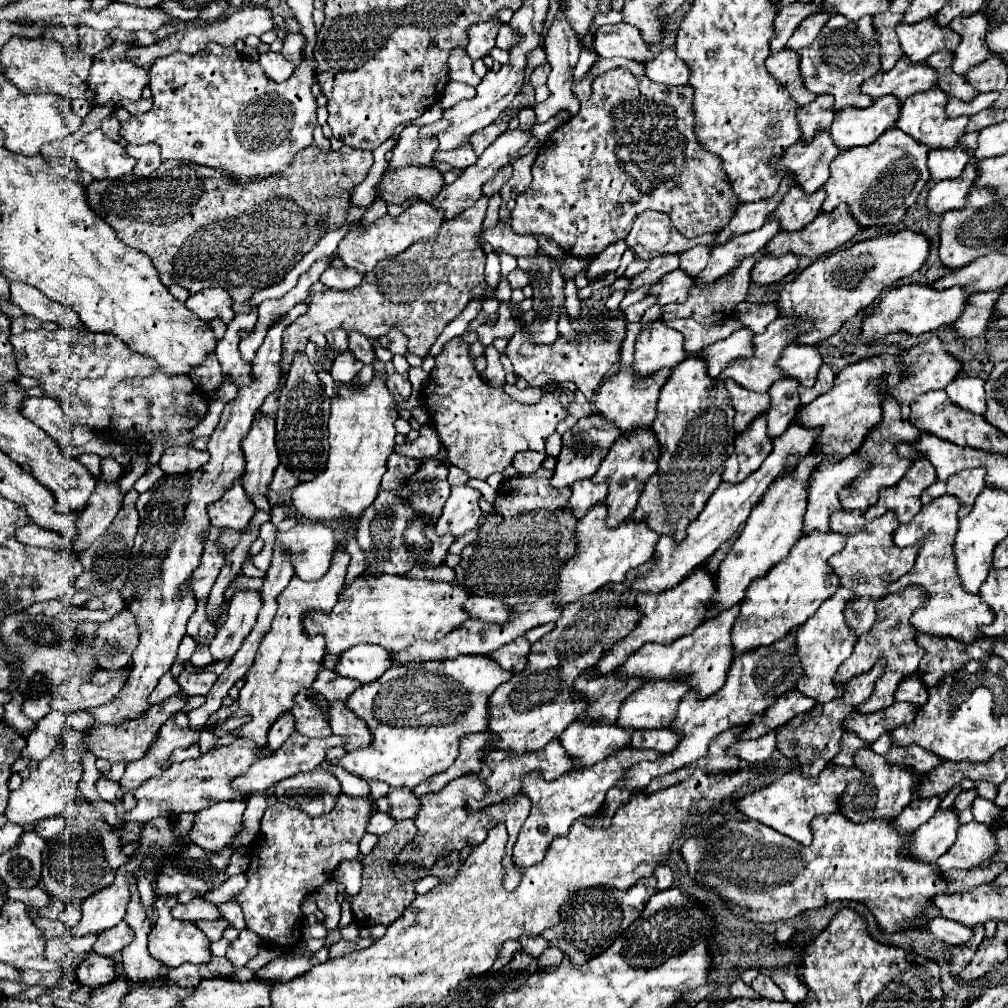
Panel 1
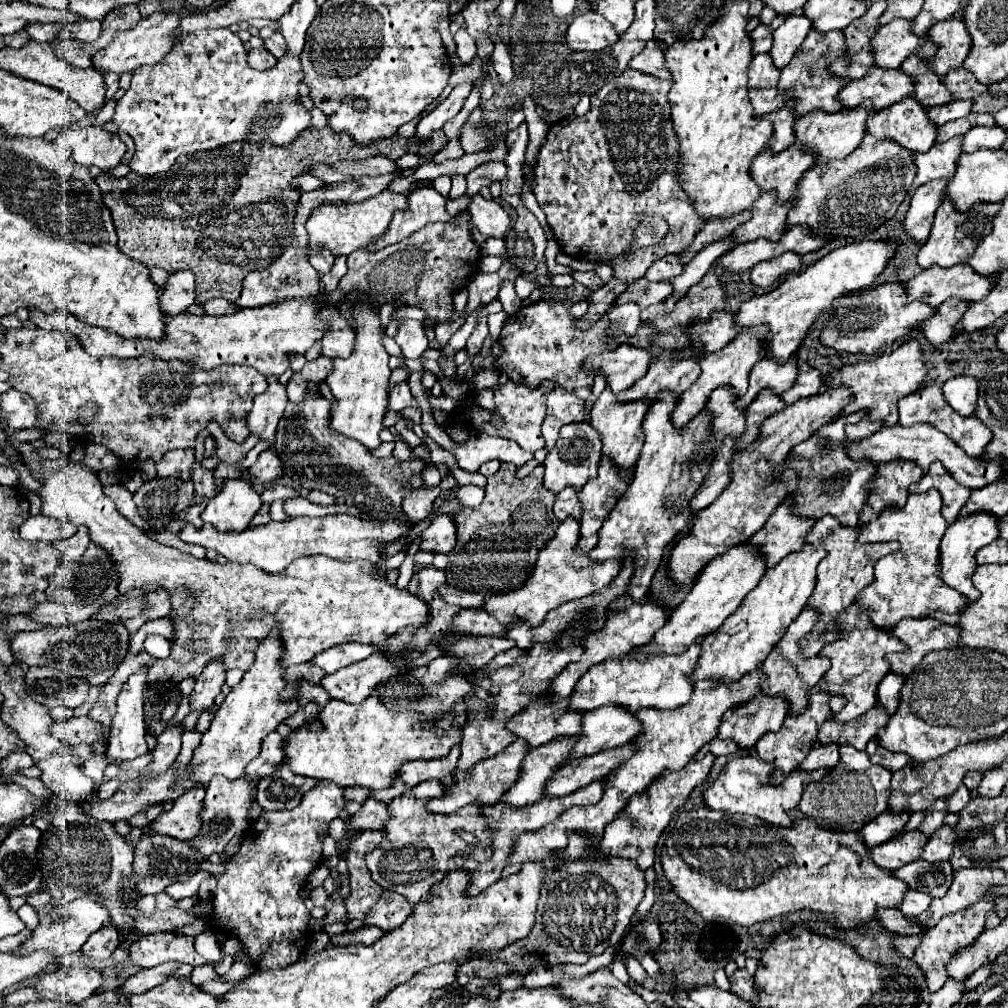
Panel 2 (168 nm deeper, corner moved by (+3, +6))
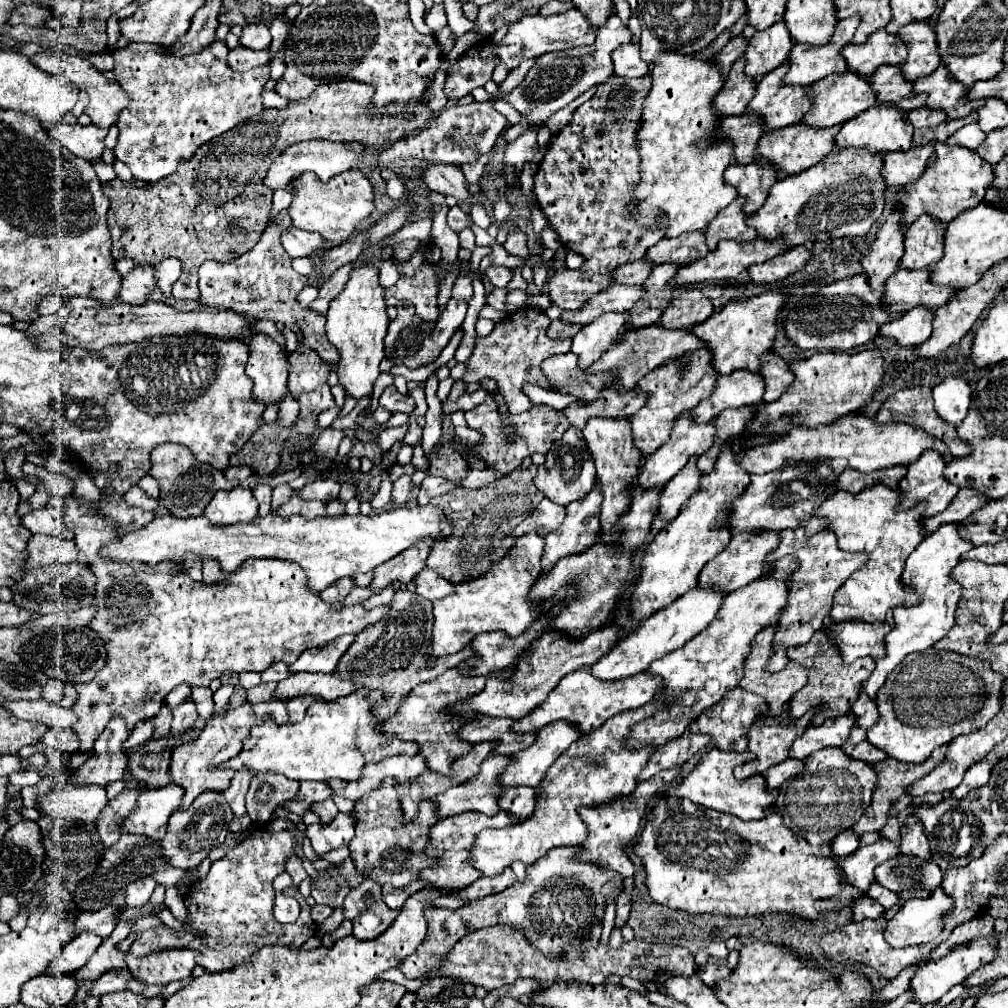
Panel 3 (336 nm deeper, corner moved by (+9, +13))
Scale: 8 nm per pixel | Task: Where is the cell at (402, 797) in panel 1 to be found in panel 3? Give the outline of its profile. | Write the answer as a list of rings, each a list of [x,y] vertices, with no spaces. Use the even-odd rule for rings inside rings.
[[[338,813],[338,817],[328,825],[308,825],[306,837],[310,839],[316,853],[326,853],[330,849],[346,847],[348,841],[354,837],[354,825],[356,817],[352,813]]]

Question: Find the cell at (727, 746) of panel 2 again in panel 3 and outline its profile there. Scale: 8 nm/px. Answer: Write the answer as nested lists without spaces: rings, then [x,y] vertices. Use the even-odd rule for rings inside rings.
[[[686,731],[680,739],[674,739],[674,741],[666,743],[666,745],[656,747],[656,751],[650,755],[648,763],[640,771],[638,783],[640,781],[648,781],[652,775],[656,775],[662,769],[672,769],[672,767],[682,765],[684,761],[694,757],[698,751],[702,751],[706,745],[710,745],[710,737],[708,735],[688,733]]]

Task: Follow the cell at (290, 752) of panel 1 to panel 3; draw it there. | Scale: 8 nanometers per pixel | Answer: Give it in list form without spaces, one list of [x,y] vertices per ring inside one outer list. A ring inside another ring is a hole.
[[[206,791],[190,805],[190,809],[186,809],[186,811],[178,809],[168,819],[166,835],[160,841],[160,845],[164,849],[164,859],[168,859],[170,867],[184,869],[184,871],[200,865],[212,849],[216,849],[224,843],[224,839],[228,835],[228,825],[232,819],[234,819],[232,809],[226,805],[222,793]]]

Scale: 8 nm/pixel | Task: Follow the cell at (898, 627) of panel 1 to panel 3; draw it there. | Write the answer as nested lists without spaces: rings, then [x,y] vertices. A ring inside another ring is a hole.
[[[814,635],[808,643],[804,645],[798,645],[798,647],[790,647],[786,651],[786,657],[790,661],[796,661],[800,665],[804,665],[804,669],[808,671],[808,683],[804,685],[802,691],[798,691],[790,703],[790,711],[788,715],[792,719],[796,717],[802,717],[808,709],[814,709],[818,705],[824,705],[826,707],[826,713],[816,713],[810,721],[810,725],[820,725],[824,723],[824,719],[828,717],[836,717],[836,715],[844,715],[850,711],[852,703],[858,699],[858,693],[860,693],[860,685],[862,681],[866,681],[870,675],[872,675],[872,659],[870,657],[864,657],[864,659],[856,659],[854,663],[846,665],[840,657],[838,651],[832,649],[832,645],[828,643],[828,639],[824,635]]]

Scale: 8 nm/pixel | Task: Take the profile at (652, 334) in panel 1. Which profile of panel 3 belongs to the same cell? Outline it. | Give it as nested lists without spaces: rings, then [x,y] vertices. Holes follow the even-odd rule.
[[[564,353],[554,355],[552,359],[544,359],[540,369],[544,371],[544,377],[548,383],[552,383],[552,391],[562,395],[572,395],[582,403],[592,403],[612,381],[612,375],[598,373],[586,379],[586,375],[576,367],[576,355]]]

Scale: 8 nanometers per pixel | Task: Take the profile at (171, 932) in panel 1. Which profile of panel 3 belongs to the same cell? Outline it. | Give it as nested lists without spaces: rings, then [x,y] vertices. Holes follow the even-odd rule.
[[[176,949],[160,951],[144,959],[134,959],[134,955],[128,951],[126,963],[134,979],[144,981],[146,985],[168,985],[170,981],[186,979],[192,975],[196,955],[198,953],[192,949]]]

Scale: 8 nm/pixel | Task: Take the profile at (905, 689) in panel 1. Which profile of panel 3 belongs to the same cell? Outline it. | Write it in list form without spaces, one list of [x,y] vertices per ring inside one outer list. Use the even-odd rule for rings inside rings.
[[[864,691],[856,699],[856,703],[852,705],[850,715],[852,713],[856,715],[856,727],[862,727],[862,729],[870,729],[876,723],[876,719],[880,717],[878,715],[878,709],[876,709],[876,701],[870,699]]]

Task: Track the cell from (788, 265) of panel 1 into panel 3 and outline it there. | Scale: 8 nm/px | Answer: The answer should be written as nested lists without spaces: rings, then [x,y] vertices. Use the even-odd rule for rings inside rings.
[[[798,245],[798,247],[794,247],[782,255],[772,257],[766,263],[748,267],[748,273],[750,273],[752,281],[758,285],[772,285],[772,283],[786,279],[792,273],[798,273],[806,265],[810,255],[812,255],[810,249],[806,249],[804,245]]]

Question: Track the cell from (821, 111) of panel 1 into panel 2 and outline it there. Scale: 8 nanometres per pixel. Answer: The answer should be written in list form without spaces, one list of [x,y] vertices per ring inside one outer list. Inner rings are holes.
[[[790,102],[786,106],[782,106],[780,110],[770,112],[766,118],[774,122],[774,136],[768,144],[768,148],[772,148],[774,152],[782,152],[782,150],[786,150],[788,146],[792,146],[796,142],[794,122],[798,118],[794,118],[794,114],[790,114]]]

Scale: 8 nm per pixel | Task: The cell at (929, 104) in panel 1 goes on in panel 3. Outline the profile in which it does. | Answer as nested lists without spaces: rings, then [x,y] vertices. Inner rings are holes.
[[[874,105],[868,111],[864,111],[860,117],[856,119],[848,119],[846,123],[842,123],[842,129],[838,131],[836,139],[834,139],[834,147],[832,153],[848,149],[848,147],[856,147],[856,149],[866,149],[868,153],[876,155],[876,153],[884,153],[884,151],[908,151],[912,147],[912,125],[908,125],[908,119],[904,117],[904,113],[900,113],[900,109],[896,107],[886,107],[886,105]]]

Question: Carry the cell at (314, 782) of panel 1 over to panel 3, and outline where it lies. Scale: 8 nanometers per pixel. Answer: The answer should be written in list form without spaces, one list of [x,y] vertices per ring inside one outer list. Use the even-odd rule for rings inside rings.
[[[254,775],[246,793],[246,813],[252,819],[252,823],[268,823],[278,805],[296,797],[298,787],[300,783],[290,781],[284,775]]]

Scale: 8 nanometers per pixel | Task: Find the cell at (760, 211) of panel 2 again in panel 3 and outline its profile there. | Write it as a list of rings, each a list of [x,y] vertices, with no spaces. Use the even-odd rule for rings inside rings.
[[[738,197],[734,203],[720,209],[716,219],[712,219],[712,223],[706,227],[704,235],[706,235],[706,245],[710,251],[722,239],[734,239],[738,243],[756,239],[756,231],[746,225],[748,215],[742,211],[742,205],[744,205],[744,199]]]

